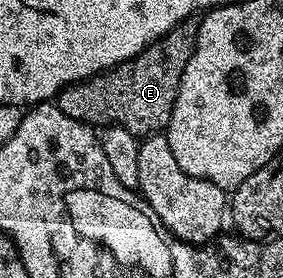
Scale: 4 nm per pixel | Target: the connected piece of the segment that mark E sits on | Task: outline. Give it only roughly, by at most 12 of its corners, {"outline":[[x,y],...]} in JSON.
{"outline":[[198,20],[66,85],[69,119],[140,139],[173,115]]}

